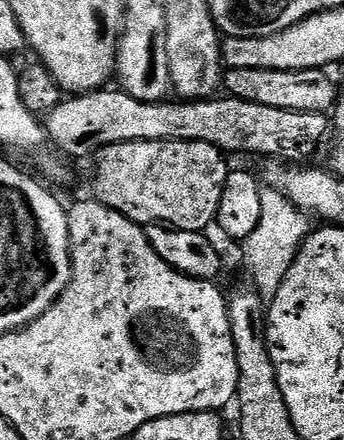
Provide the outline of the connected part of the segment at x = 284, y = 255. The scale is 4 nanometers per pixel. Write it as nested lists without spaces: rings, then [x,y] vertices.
[[[276,187],[262,188],[261,198],[263,199],[263,215],[259,217],[259,227],[251,231],[251,235],[245,238],[243,248],[245,248],[245,265],[249,268],[249,277],[252,288],[256,289],[262,297],[271,299],[283,287],[283,279],[287,279],[287,271],[291,271],[291,263],[301,254],[301,248],[305,245],[305,240],[311,232],[311,218],[308,213],[302,211],[299,207],[285,197],[285,194]]]

